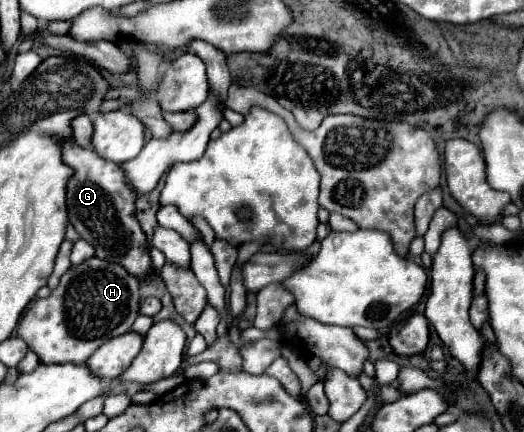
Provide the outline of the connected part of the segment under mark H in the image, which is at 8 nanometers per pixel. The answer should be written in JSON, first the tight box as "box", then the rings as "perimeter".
{"box":[17,258,139,364],"perimeter":[[[89,258],[79,266],[71,266],[59,280],[59,286],[51,292],[49,298],[37,298],[33,300],[27,310],[23,312],[19,326],[17,326],[17,336],[23,338],[33,350],[43,364],[85,364],[87,358],[107,340],[113,336],[121,336],[121,332],[129,332],[131,324],[135,322],[139,314],[139,280],[131,276],[123,266],[111,264],[99,258]]]}

